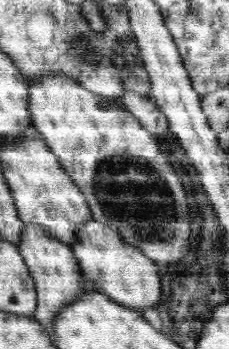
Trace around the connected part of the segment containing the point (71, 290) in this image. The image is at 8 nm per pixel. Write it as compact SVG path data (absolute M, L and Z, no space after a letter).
M30 223L22 235L22 243L16 246L27 264L31 278L35 280L38 303L32 317L39 320L45 330L53 331L53 319L58 316L59 309L86 292L87 281L82 276L78 259L75 258L70 245L49 237L41 227Z

